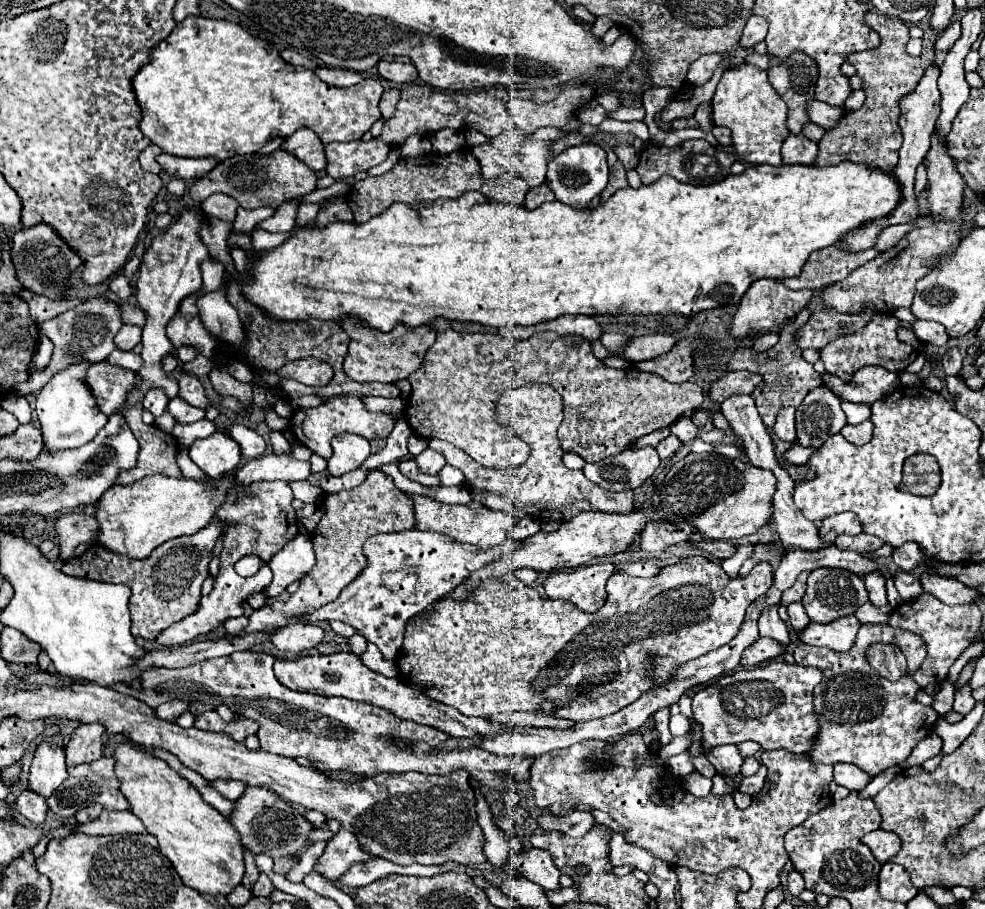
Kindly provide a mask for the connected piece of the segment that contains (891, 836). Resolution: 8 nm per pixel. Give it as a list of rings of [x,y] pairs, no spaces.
[[[874,830],[870,834],[864,834],[862,844],[866,844],[872,850],[880,864],[888,862],[900,850],[900,838],[894,832],[886,830]]]

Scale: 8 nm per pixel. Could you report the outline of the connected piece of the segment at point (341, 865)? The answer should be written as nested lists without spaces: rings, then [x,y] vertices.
[[[340,828],[328,840],[322,856],[316,860],[314,872],[322,874],[328,880],[338,880],[346,872],[346,868],[350,868],[350,864],[368,860],[368,858],[372,858],[372,856],[368,856],[366,852],[360,850],[356,836],[352,832]]]

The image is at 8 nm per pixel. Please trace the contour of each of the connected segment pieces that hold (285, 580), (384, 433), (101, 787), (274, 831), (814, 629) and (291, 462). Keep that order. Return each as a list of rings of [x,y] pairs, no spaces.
[[[298,534],[270,560],[270,568],[272,568],[274,578],[264,594],[270,598],[282,594],[288,584],[306,576],[306,572],[310,572],[310,568],[314,568],[314,562],[316,560],[314,560],[310,536]]]
[[[336,396],[336,398],[328,400],[326,404],[322,404],[318,408],[296,410],[294,416],[290,418],[290,430],[296,436],[296,440],[300,444],[304,444],[308,450],[312,450],[314,454],[322,456],[324,460],[328,460],[332,456],[330,440],[334,436],[350,432],[350,434],[356,434],[356,436],[364,436],[366,440],[388,438],[388,434],[392,432],[394,424],[396,424],[396,418],[392,418],[390,414],[368,412],[366,406],[364,406],[364,402],[358,396]]]
[[[100,758],[90,764],[80,764],[68,768],[68,778],[60,784],[60,788],[46,800],[50,810],[60,818],[72,818],[80,808],[100,804],[104,810],[128,810],[128,802],[120,792],[120,780],[114,772],[114,758]]]
[[[246,788],[244,796],[236,800],[236,808],[232,812],[230,822],[238,828],[242,836],[242,844],[250,848],[254,854],[268,854],[272,858],[282,858],[286,854],[298,852],[306,844],[306,836],[312,830],[312,824],[294,810],[292,804],[274,796],[270,788]]]
[[[844,616],[826,624],[810,622],[802,632],[798,632],[800,642],[810,646],[826,646],[836,652],[848,652],[854,644],[860,622],[856,616]]]
[[[292,452],[288,454],[270,454],[248,460],[242,468],[236,470],[236,480],[242,486],[254,484],[258,480],[282,480],[286,484],[296,480],[306,480],[310,476],[308,461],[296,460]]]

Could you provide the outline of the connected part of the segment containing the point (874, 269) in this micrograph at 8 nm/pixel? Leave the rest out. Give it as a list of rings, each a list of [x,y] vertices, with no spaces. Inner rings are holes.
[[[936,132],[932,134],[932,148],[928,152],[928,202],[932,210],[934,224],[926,228],[914,228],[910,234],[906,234],[894,248],[878,254],[874,260],[864,264],[862,268],[854,270],[846,280],[832,284],[820,294],[820,300],[824,306],[834,308],[838,312],[860,312],[866,304],[872,304],[876,312],[890,314],[896,308],[904,306],[910,308],[916,282],[926,276],[928,270],[934,268],[936,260],[940,256],[950,254],[958,242],[960,242],[960,226],[962,226],[962,190],[964,190],[964,178],[956,170],[956,162],[948,156],[946,146],[938,140]]]

